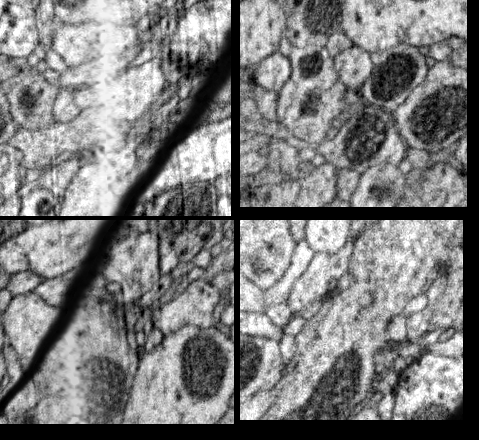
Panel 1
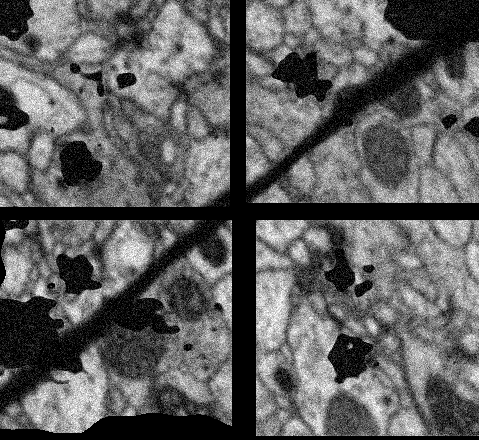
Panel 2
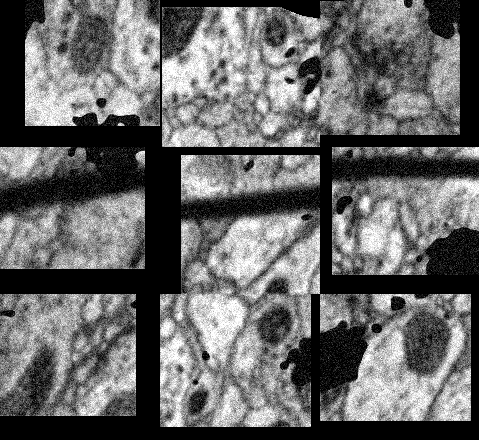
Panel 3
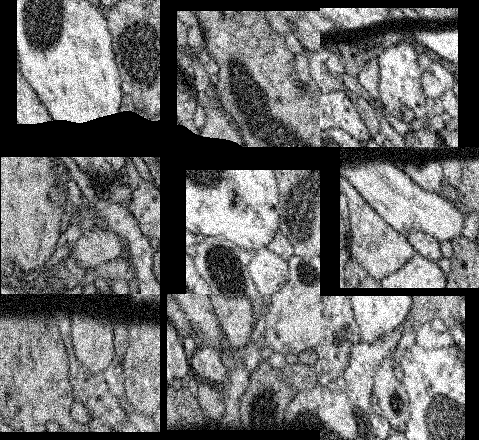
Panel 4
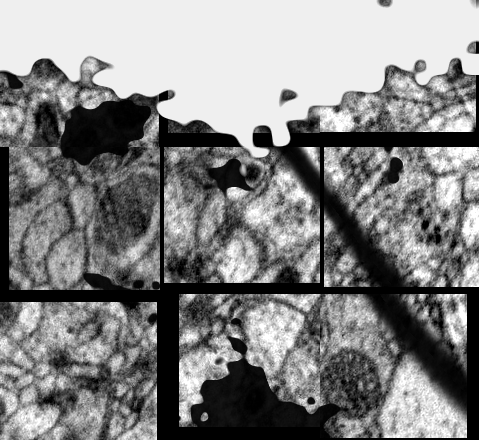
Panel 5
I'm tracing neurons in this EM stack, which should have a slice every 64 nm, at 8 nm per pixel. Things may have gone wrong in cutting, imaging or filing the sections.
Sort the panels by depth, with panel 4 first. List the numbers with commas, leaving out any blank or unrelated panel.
4, 1, 3, 2, 5

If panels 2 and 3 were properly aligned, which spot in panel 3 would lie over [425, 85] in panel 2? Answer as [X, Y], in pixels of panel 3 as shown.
[51, 162]

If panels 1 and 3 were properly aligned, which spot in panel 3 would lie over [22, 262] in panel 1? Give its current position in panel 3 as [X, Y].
[225, 267]

